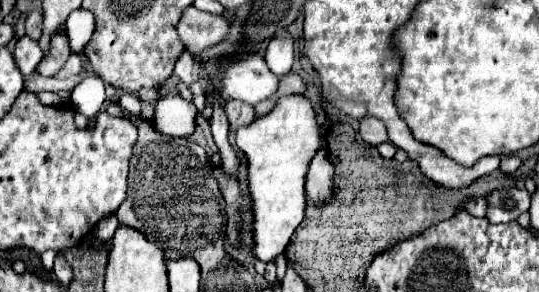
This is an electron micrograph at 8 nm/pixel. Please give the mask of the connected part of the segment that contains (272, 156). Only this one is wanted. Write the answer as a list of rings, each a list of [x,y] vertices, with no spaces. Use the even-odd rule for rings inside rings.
[[[286,96],[274,110],[252,124],[236,130],[236,146],[248,156],[248,182],[254,204],[256,256],[262,262],[274,260],[290,242],[290,236],[304,218],[304,176],[312,156],[326,146],[316,110],[306,96]]]

